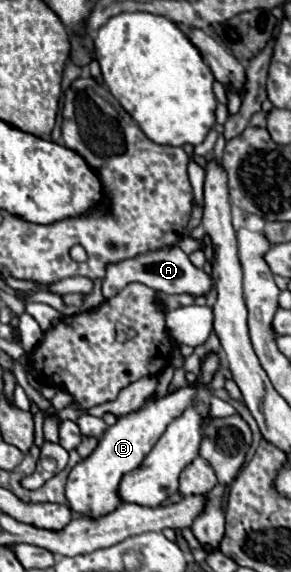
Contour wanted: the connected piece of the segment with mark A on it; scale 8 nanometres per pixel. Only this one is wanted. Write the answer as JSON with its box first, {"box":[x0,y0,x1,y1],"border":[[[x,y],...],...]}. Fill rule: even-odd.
{"box":[102,245,212,299],"border":[[[168,245],[164,249],[156,249],[152,253],[140,253],[140,257],[130,257],[128,261],[118,261],[112,265],[106,265],[106,277],[104,277],[104,289],[102,295],[106,299],[114,297],[118,291],[122,291],[128,283],[144,283],[152,287],[158,293],[166,295],[180,295],[180,293],[190,293],[194,297],[208,295],[212,287],[210,275],[206,275],[202,269],[194,267],[188,259],[188,255],[178,247],[178,245]]]}

